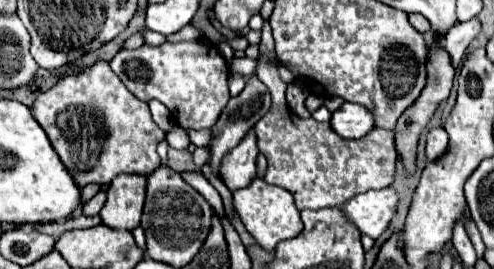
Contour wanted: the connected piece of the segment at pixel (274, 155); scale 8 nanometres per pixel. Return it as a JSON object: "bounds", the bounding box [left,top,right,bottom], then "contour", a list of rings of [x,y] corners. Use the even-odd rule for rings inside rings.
{"bounds":[255,18,397,210],"contour":[[[267,18],[263,20],[261,32],[261,62],[257,78],[269,88],[273,96],[271,110],[255,124],[259,152],[267,158],[269,164],[263,180],[289,190],[299,210],[321,210],[329,206],[339,208],[349,198],[353,198],[353,194],[387,188],[393,182],[397,164],[393,130],[373,128],[359,140],[345,140],[333,132],[329,122],[297,118],[297,114],[293,114],[285,102],[287,84],[277,74],[277,56],[273,50],[273,36]]]}

